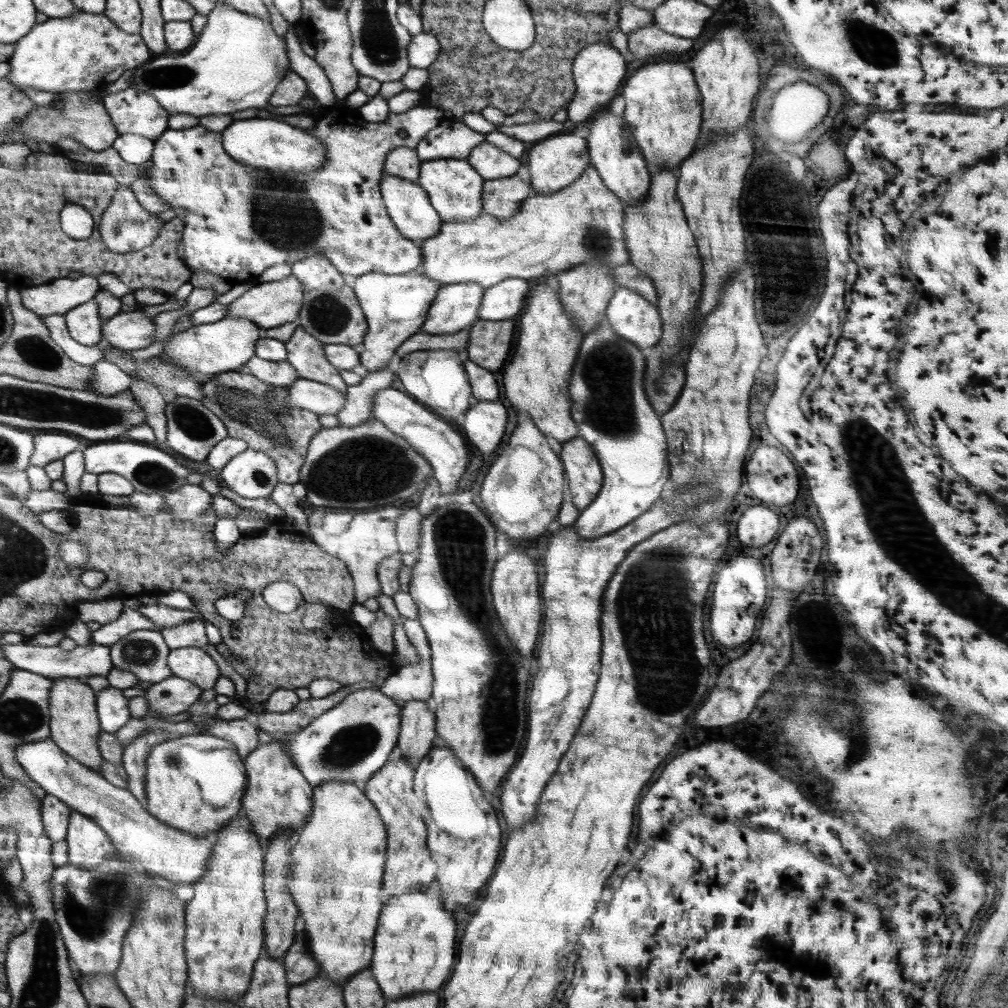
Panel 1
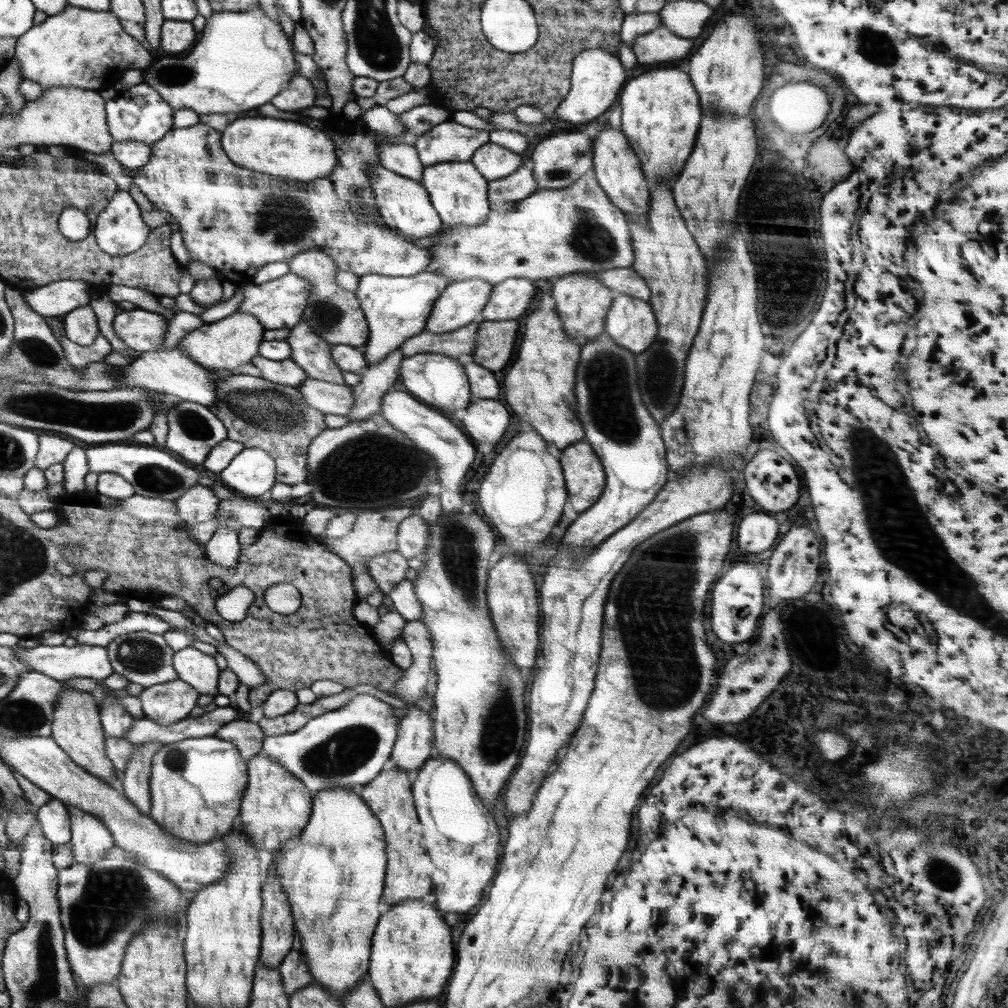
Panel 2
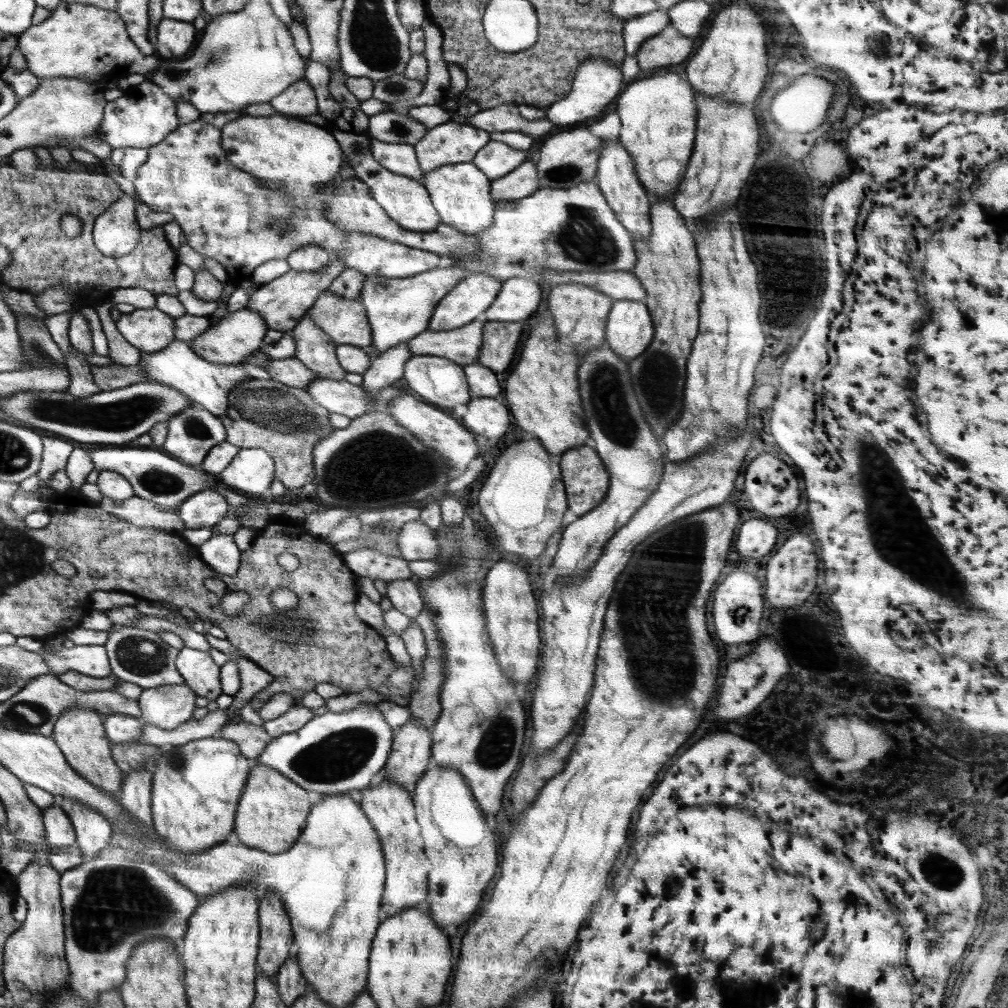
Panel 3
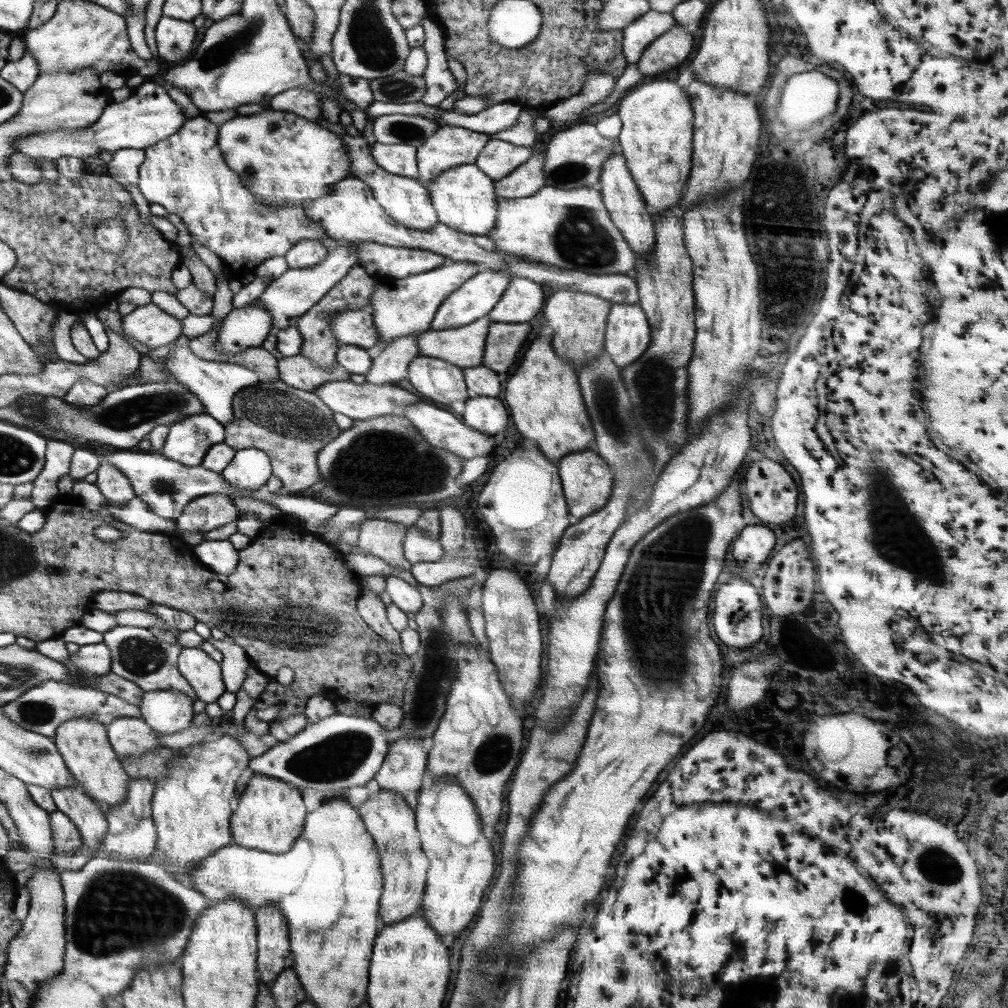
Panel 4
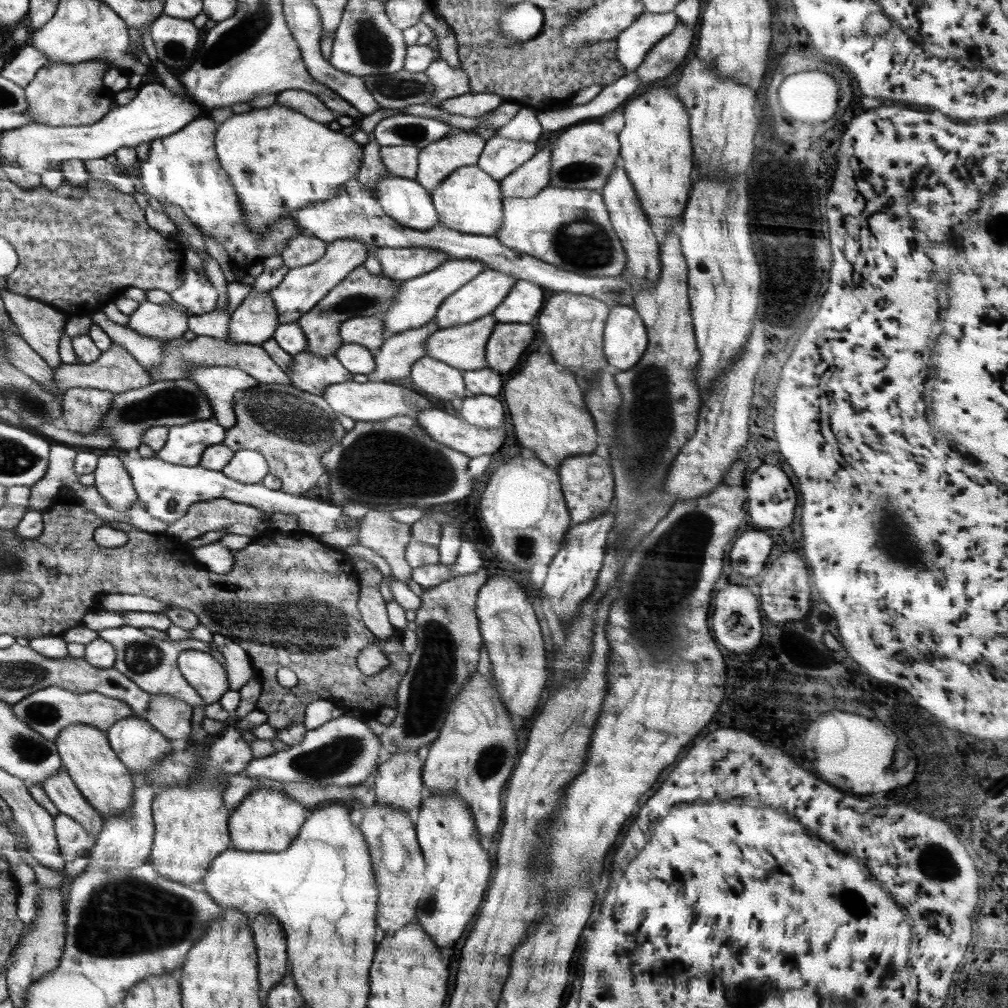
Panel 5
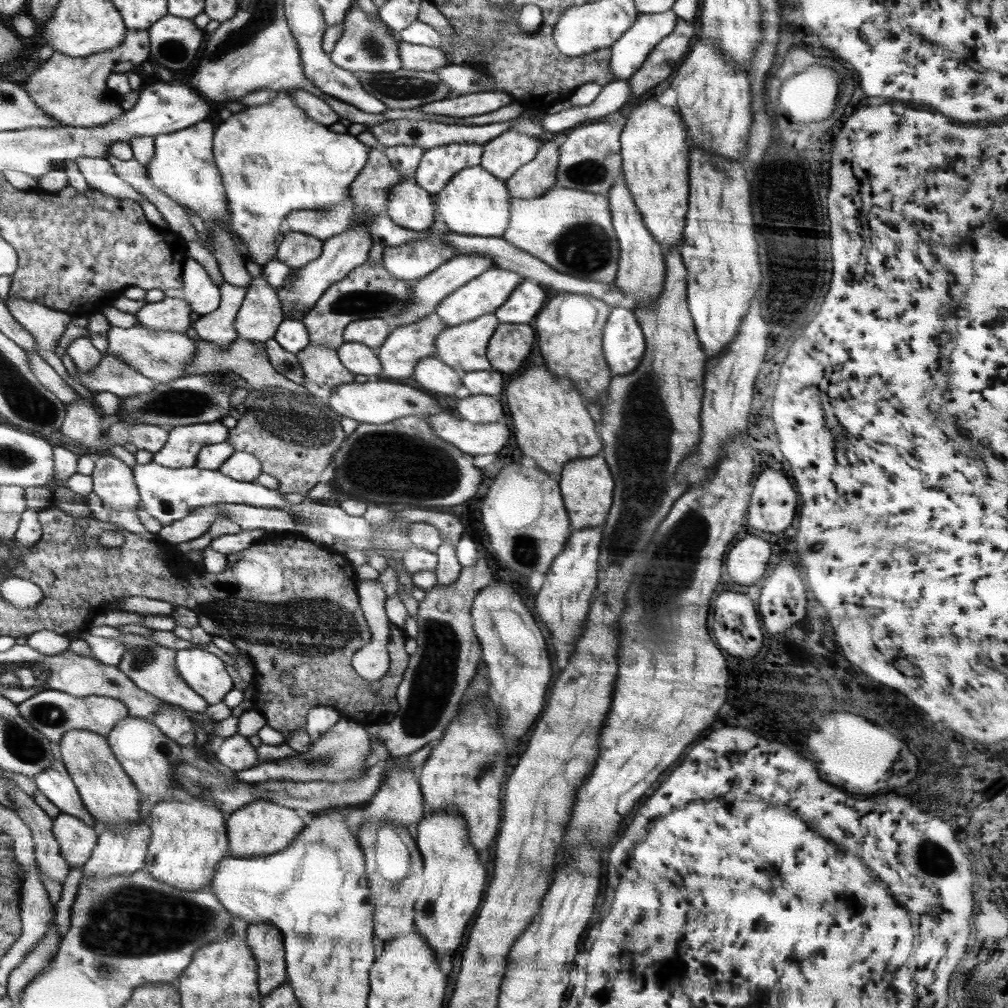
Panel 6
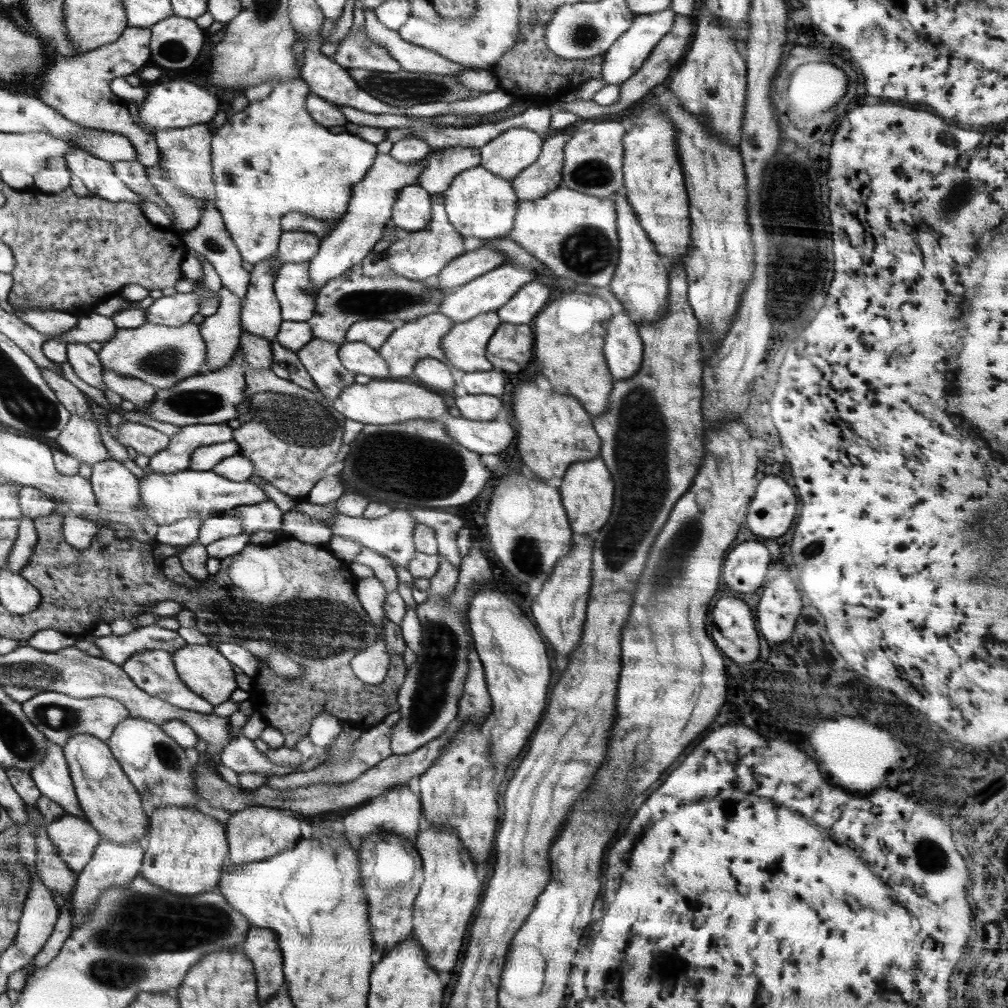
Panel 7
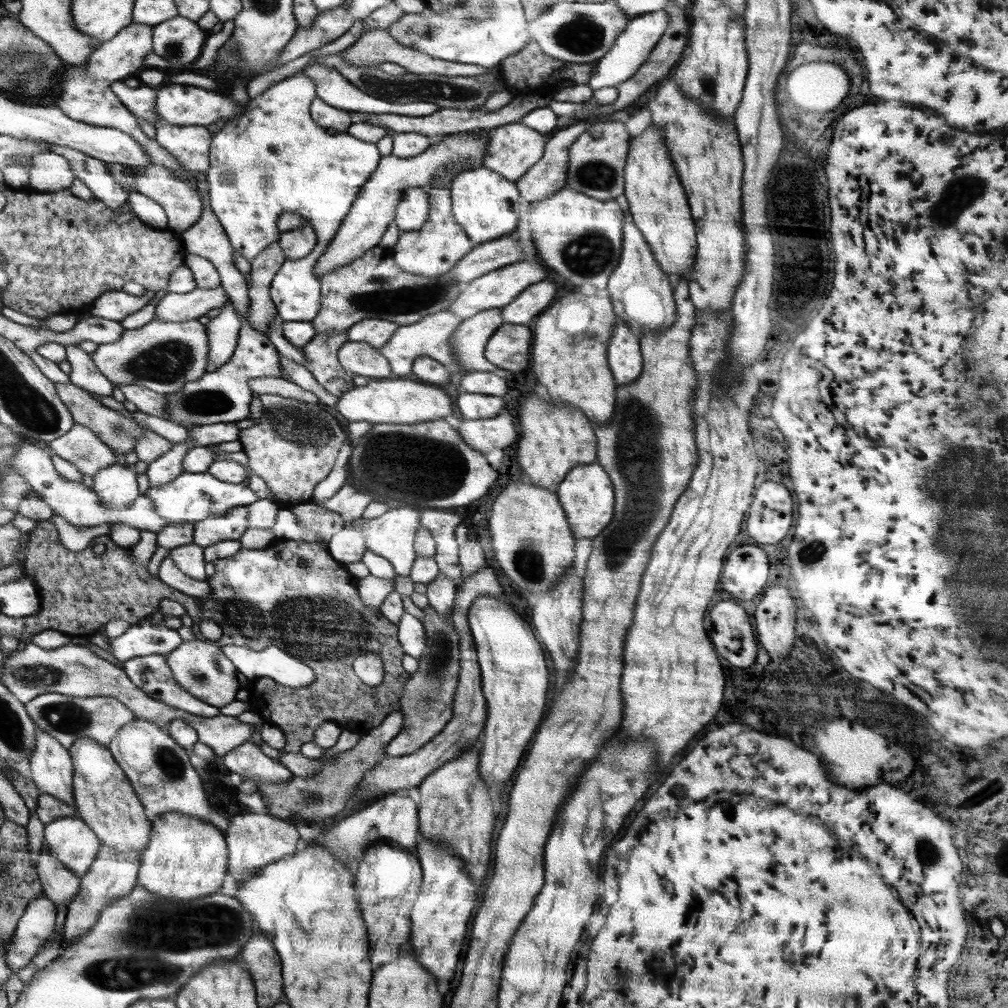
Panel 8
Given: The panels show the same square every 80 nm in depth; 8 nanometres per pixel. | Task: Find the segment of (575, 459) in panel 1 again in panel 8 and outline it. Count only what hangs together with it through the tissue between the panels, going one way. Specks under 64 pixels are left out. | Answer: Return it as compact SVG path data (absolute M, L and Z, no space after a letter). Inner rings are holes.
M597 461L572 468L558 484L555 493L575 540L594 539L610 524L615 505L614 489L610 477Z

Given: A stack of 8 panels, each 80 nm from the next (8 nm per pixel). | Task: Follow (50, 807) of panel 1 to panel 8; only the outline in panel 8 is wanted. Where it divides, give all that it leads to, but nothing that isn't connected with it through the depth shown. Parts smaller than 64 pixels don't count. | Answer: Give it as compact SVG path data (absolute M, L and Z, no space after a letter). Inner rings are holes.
M77 816L56 819L45 825L43 842L50 856L79 877L87 874L102 847L95 831Z

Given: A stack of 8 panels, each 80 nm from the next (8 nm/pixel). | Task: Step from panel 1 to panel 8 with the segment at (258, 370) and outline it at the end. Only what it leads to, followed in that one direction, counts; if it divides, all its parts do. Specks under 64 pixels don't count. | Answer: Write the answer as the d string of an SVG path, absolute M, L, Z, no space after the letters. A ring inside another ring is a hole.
M347 332L342 334L316 334L313 340L303 346L304 356L306 359L306 368L311 375L331 394L335 397L342 396L355 385L352 381L352 372L342 368L337 357L340 347L348 341Z

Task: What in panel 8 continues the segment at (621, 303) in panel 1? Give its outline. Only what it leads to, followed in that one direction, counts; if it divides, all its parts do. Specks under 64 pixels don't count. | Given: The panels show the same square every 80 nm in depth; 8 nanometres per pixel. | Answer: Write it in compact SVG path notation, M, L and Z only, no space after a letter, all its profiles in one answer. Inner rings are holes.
M621 319L615 326L607 351L607 361L617 387L630 384L640 376L643 371L640 339Z

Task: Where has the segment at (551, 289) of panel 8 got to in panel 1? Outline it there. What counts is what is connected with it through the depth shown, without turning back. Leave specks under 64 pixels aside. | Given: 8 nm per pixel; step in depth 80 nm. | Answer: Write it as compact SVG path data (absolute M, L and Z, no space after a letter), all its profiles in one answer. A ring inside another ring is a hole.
M510 277L485 289L478 309L479 319L512 319L522 312L524 300L529 296L529 282Z

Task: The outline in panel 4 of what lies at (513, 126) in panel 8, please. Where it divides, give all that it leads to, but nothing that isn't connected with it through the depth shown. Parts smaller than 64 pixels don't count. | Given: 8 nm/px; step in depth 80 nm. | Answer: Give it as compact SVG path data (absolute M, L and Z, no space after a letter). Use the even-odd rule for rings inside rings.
M490 139L480 151L475 165L495 181L510 174L535 152L534 147L510 144L502 139Z

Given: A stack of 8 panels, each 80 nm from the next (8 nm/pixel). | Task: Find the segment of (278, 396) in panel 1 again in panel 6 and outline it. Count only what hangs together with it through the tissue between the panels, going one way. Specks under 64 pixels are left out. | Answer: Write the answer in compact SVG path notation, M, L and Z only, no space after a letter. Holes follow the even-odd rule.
M265 386L249 392L243 403L246 412L241 414L236 426L229 429L226 441L236 452L248 452L256 456L260 460L262 472L278 479L279 492L300 492L306 496L307 492L319 483L321 472L331 463L333 455L346 439L340 414L332 411L328 401L316 395L302 394L276 386Z

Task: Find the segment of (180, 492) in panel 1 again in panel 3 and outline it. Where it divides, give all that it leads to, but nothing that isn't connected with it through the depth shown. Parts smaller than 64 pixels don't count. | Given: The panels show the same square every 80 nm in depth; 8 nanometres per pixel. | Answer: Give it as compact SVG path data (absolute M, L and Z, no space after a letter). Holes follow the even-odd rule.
M206 489L186 498L177 511L186 529L199 529L214 527L231 509L220 490Z

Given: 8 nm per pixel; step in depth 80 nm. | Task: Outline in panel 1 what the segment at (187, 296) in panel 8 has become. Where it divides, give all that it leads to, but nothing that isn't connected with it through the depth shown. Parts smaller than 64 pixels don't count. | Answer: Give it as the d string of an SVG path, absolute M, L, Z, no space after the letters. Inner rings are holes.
M139 307L133 311L120 312L104 322L102 338L111 346L122 350L138 350L154 343L155 317L150 318Z

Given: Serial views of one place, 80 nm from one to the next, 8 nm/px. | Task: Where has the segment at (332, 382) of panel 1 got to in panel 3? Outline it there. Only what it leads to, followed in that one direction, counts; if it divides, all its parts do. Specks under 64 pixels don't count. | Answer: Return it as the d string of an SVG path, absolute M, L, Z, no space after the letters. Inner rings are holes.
M304 315L290 332L296 340L296 358L300 359L316 376L342 380L345 371L338 362L336 344L322 332L310 315Z

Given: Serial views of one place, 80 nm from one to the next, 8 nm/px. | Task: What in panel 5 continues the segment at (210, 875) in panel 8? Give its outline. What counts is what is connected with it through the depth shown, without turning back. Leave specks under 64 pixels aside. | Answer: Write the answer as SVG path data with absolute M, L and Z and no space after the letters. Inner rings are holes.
M234 725L228 726L223 735L211 743L206 752L206 759L201 760L201 768L193 774L193 780L188 786L168 786L158 788L154 800L155 838L148 861L155 865L160 873L170 880L184 885L200 887L201 880L208 870L209 864L221 852L231 846L231 838L227 825L231 816L224 807L223 792L227 787L227 776L238 775L252 762L253 754L248 744L247 735L243 735Z

